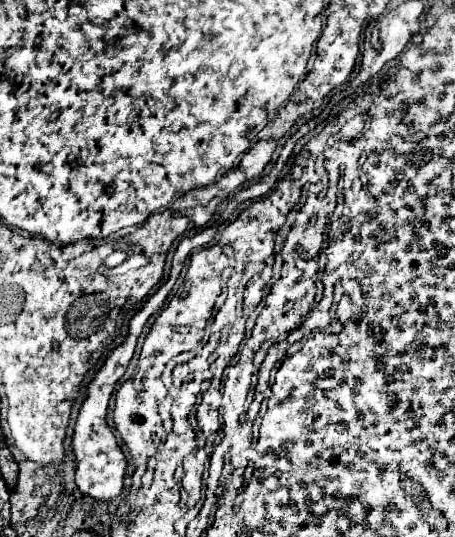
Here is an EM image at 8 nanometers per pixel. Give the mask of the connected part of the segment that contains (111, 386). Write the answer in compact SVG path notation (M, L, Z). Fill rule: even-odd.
M173 264L168 280L147 299L147 303L143 305L143 309L139 313L133 315L133 319L129 321L129 333L125 337L125 341L113 349L105 363L101 365L101 369L95 371L95 377L91 379L91 383L87 385L87 397L83 399L81 403L81 409L79 409L79 415L77 415L77 423L75 423L75 431L73 431L73 453L75 453L75 483L77 487L83 491L83 495L89 495L93 499L99 499L99 501L109 501L113 497L117 497L121 493L121 487L123 487L123 477L125 477L125 455L121 453L117 441L115 441L115 435L111 433L109 425L107 425L107 405L109 405L109 397L111 393L115 391L115 385L117 381L123 377L131 357L133 357L133 351L135 351L137 337L141 335L147 319L161 309L161 305L167 300L169 293L173 289L180 272L182 270L182 264Z

